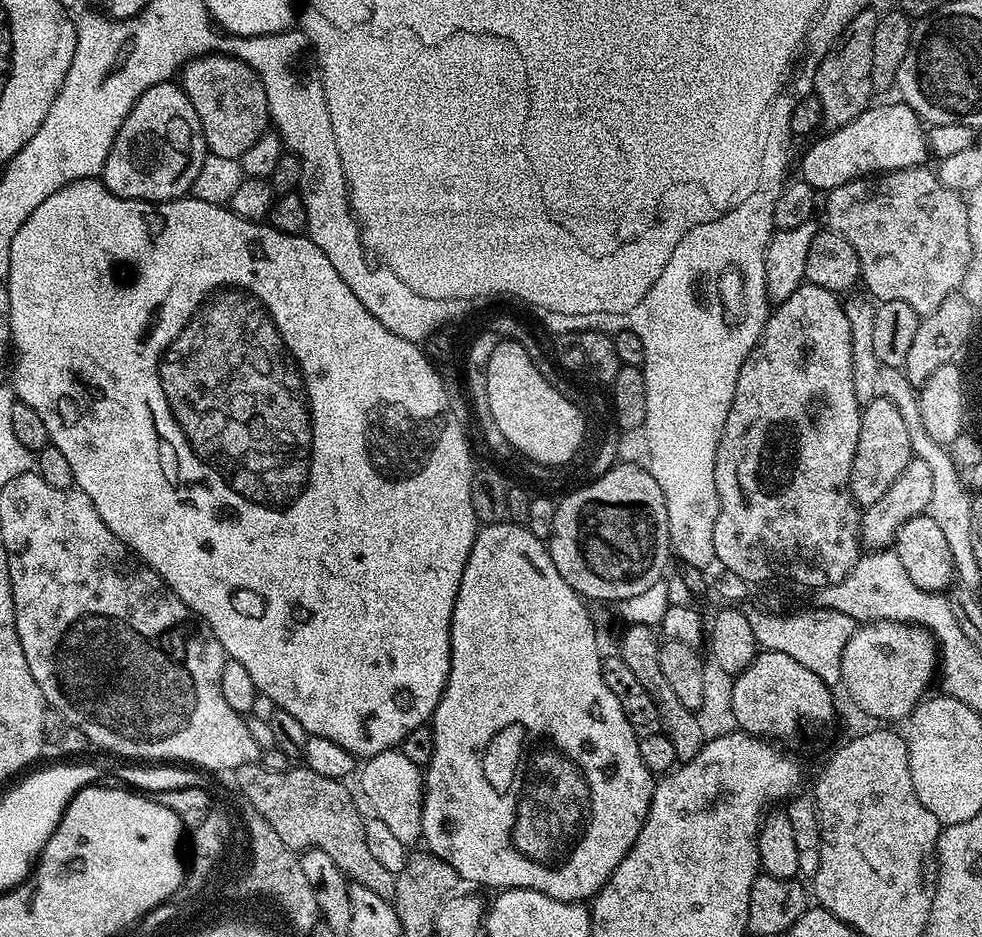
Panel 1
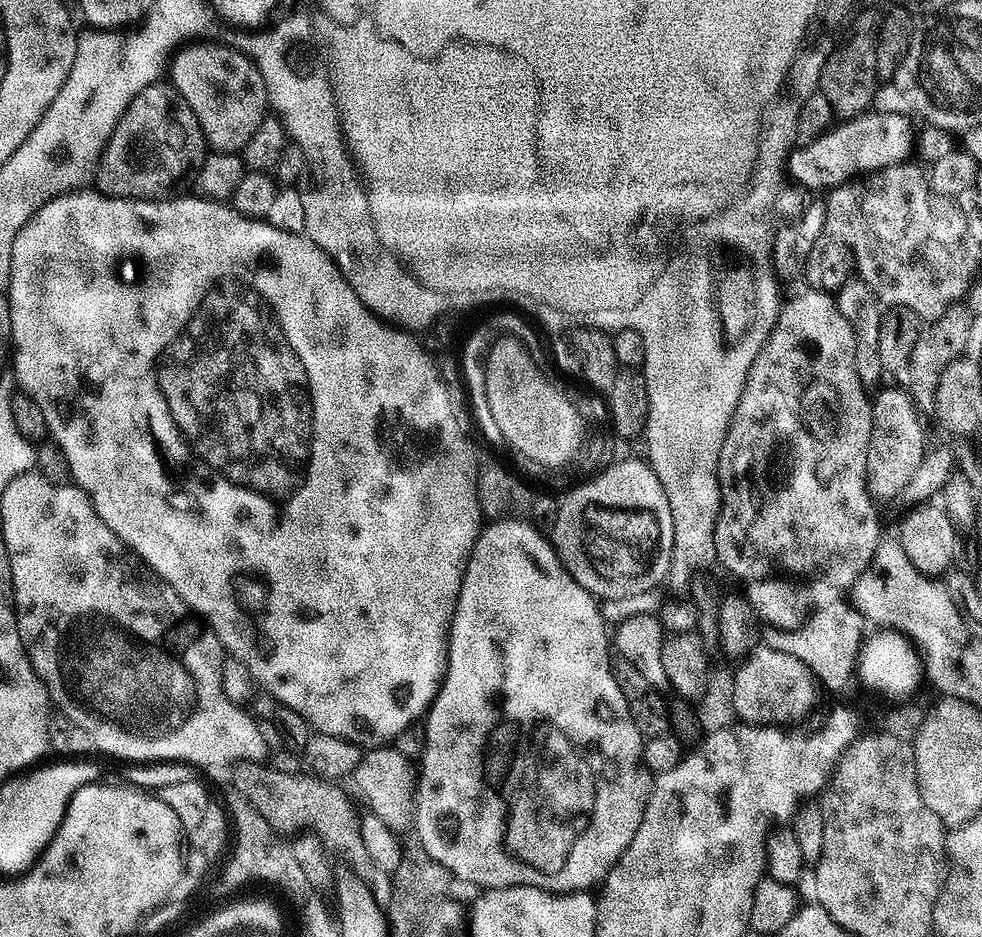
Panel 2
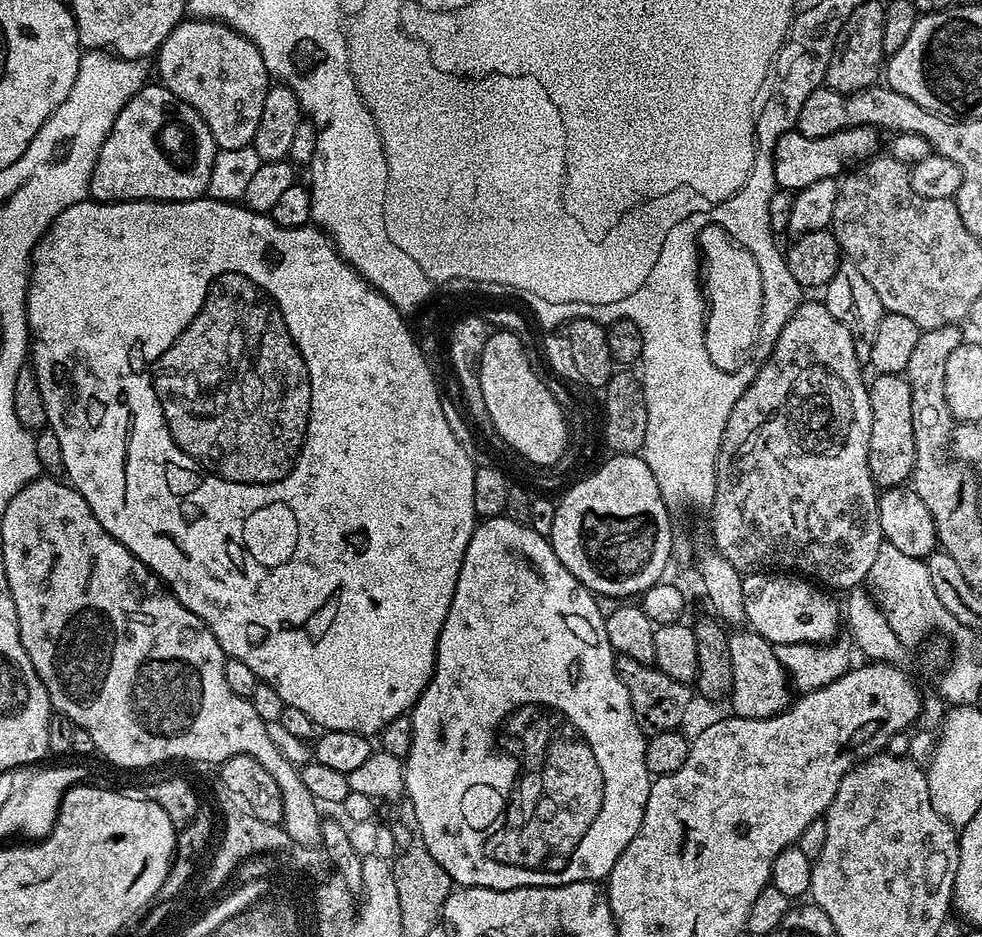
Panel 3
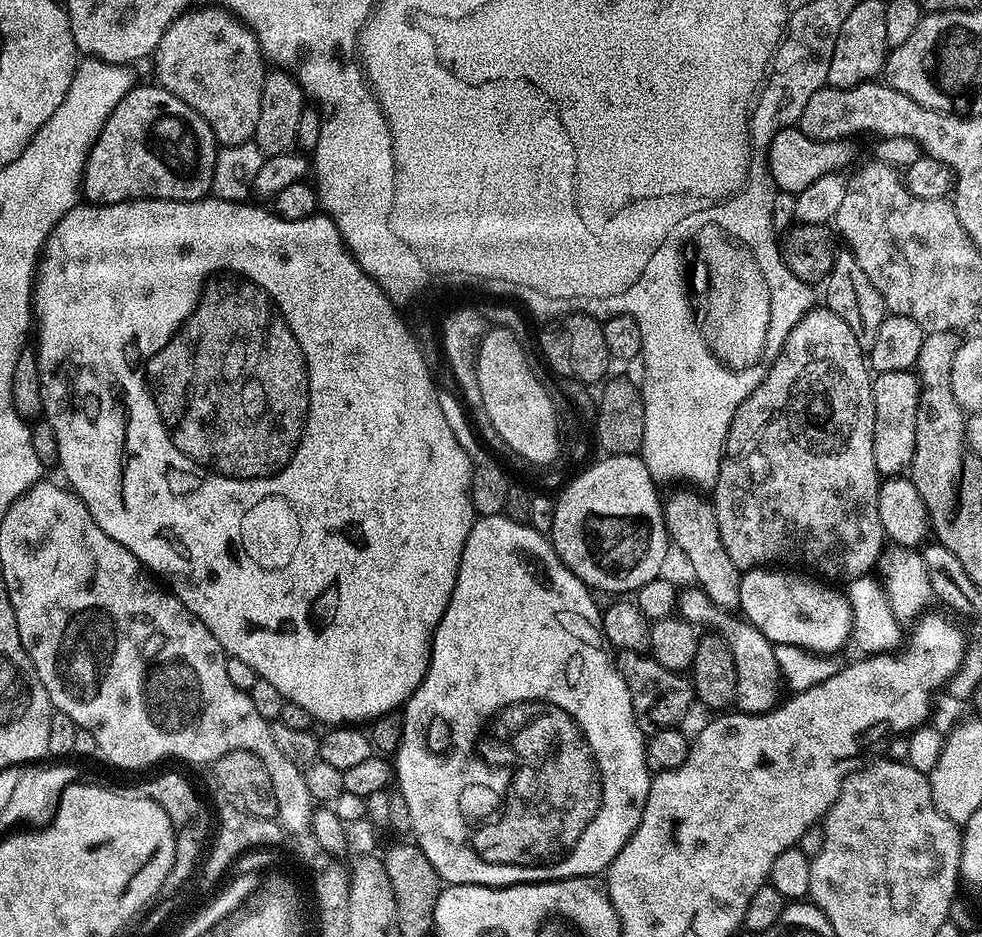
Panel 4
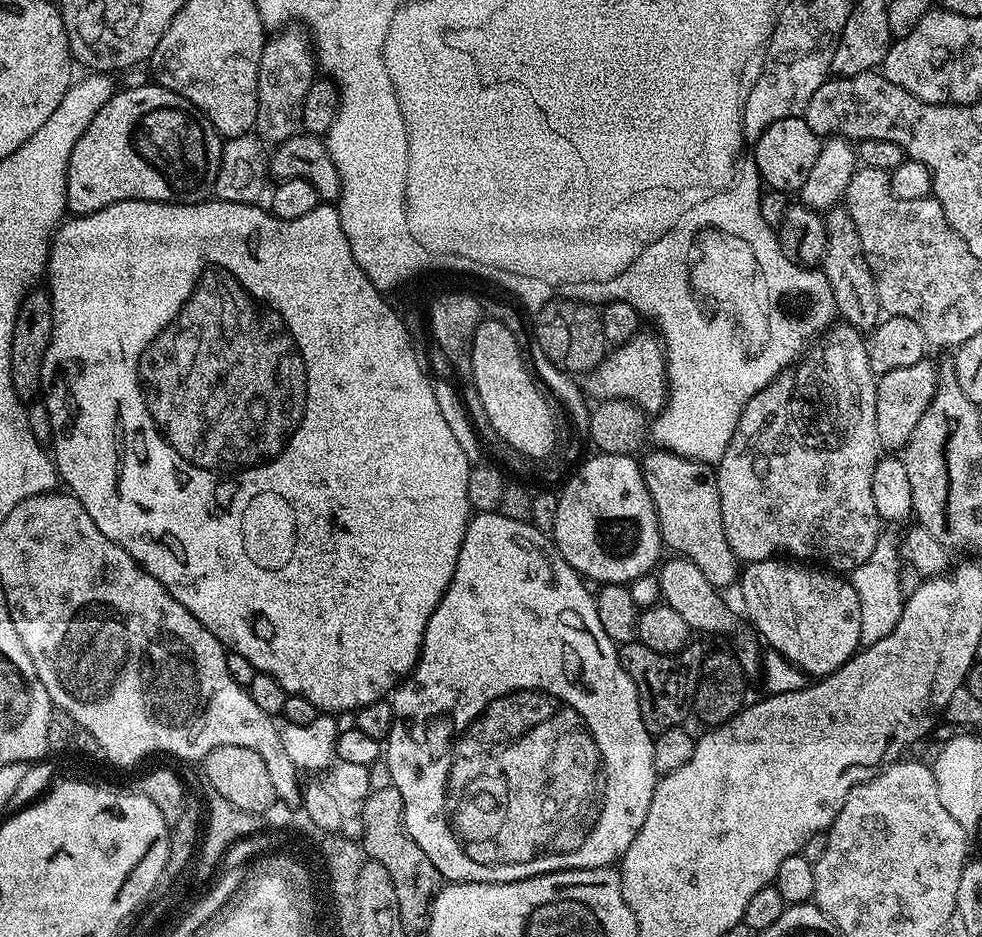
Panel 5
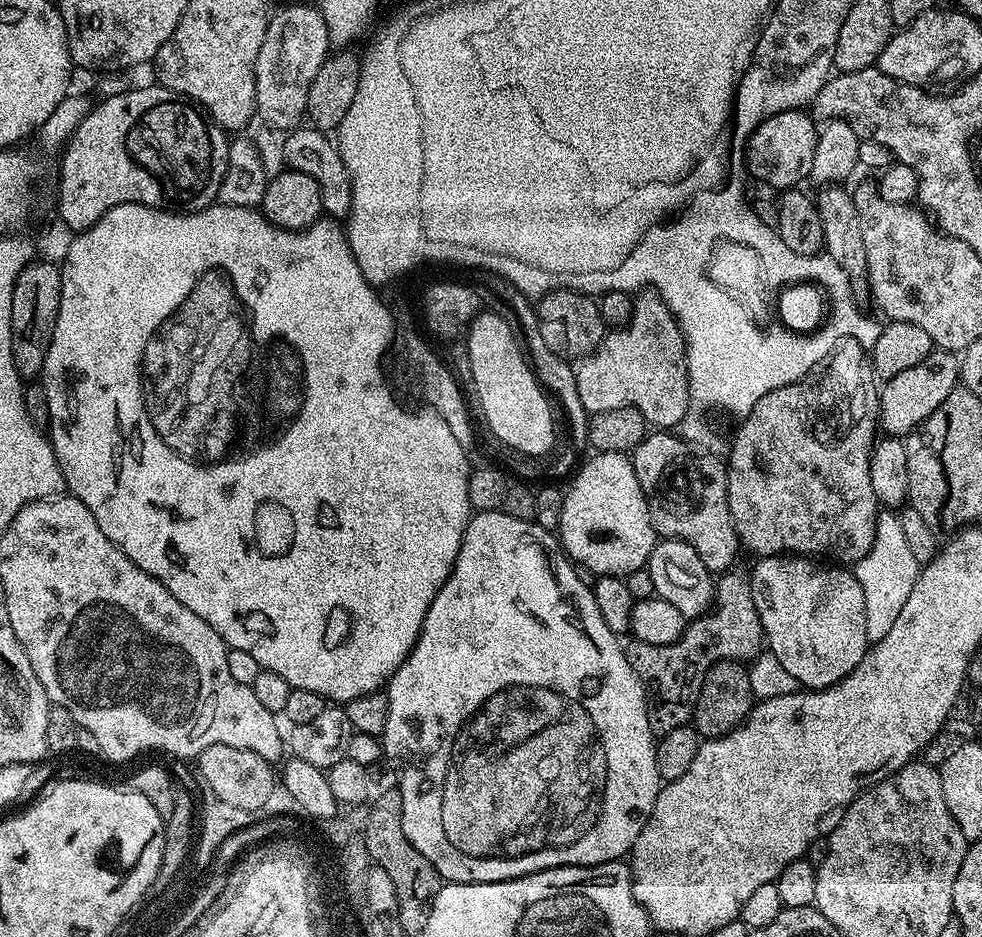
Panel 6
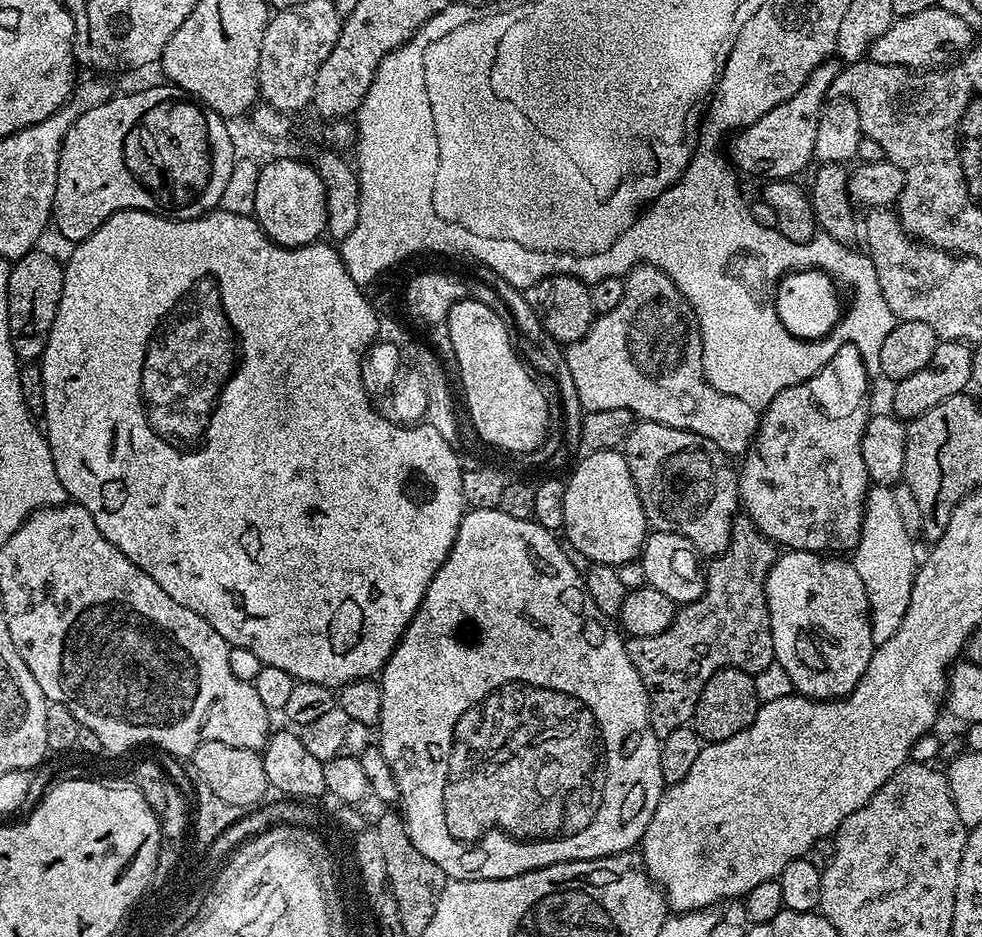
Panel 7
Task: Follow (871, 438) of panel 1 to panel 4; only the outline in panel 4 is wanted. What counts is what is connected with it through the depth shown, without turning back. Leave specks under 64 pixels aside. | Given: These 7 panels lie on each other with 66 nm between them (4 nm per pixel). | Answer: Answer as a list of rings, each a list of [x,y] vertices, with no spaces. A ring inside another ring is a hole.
[[[915,371],[881,372],[873,379],[874,462],[881,477],[899,476],[914,458],[920,382]]]

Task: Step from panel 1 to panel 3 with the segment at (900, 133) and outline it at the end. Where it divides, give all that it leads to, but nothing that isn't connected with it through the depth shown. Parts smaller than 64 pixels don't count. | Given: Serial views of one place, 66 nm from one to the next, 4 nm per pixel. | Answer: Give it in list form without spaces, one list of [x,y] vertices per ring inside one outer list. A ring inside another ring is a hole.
[[[847,128],[826,138],[806,138],[798,131],[790,131],[782,138],[778,138],[774,150],[776,183],[784,190],[799,190],[810,186],[810,182],[822,182],[839,177],[845,171],[844,164],[850,163],[851,160],[864,162],[877,155],[876,136],[878,132],[875,128]]]

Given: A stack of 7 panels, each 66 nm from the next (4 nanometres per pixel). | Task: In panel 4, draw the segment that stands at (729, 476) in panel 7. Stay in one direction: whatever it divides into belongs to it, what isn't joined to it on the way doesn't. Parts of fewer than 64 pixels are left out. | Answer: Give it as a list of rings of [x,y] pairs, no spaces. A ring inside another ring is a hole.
[[[680,486],[663,501],[664,525],[668,527],[671,543],[688,559],[692,567],[692,576],[704,593],[720,608],[739,609],[739,584],[742,569],[734,566],[726,546],[722,546],[722,534],[718,534],[718,518],[707,495],[699,496],[699,491],[688,486]],[[694,491],[694,492],[691,492]]]

